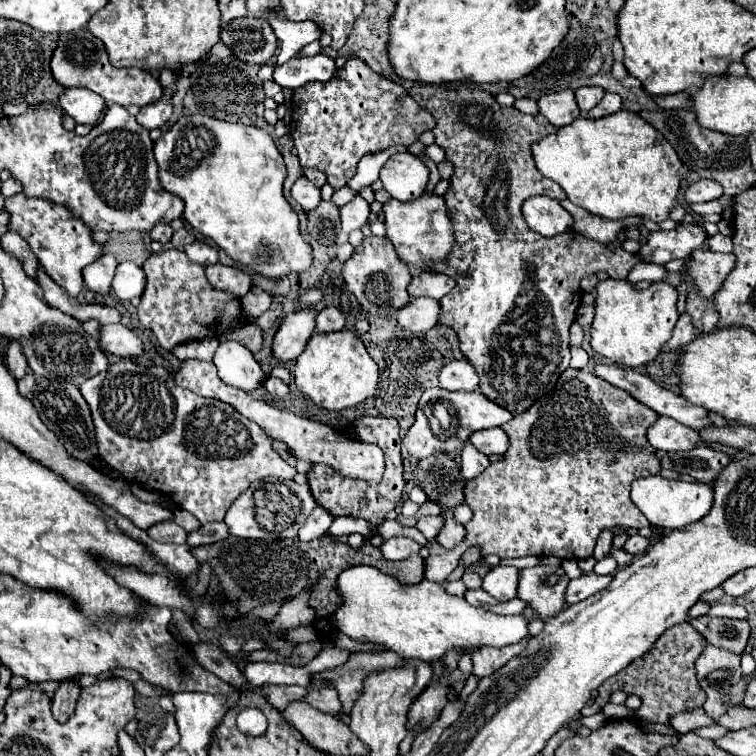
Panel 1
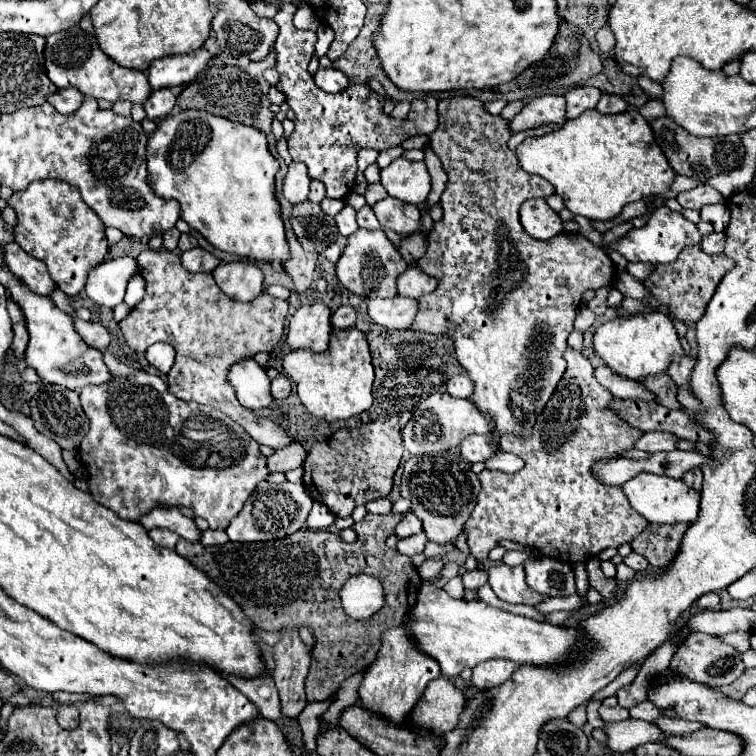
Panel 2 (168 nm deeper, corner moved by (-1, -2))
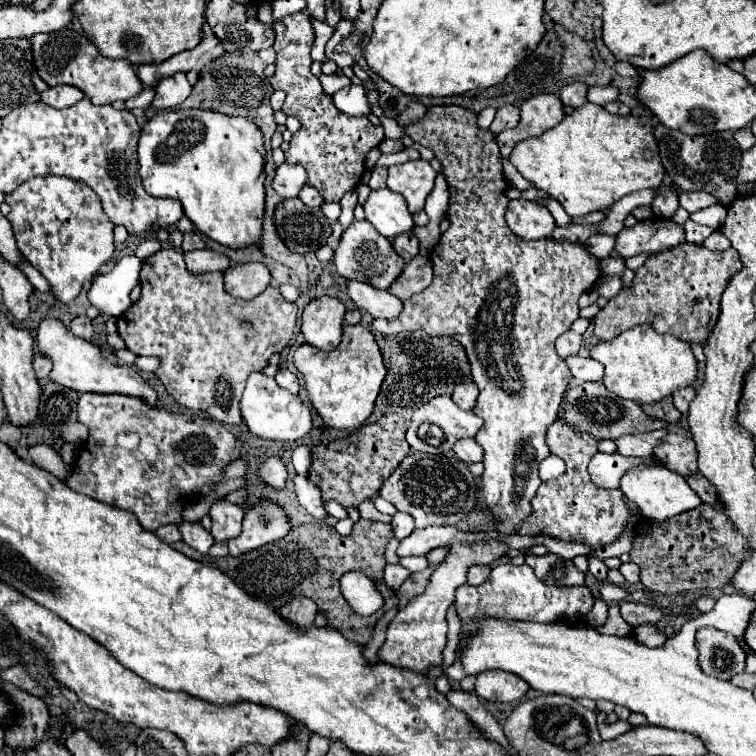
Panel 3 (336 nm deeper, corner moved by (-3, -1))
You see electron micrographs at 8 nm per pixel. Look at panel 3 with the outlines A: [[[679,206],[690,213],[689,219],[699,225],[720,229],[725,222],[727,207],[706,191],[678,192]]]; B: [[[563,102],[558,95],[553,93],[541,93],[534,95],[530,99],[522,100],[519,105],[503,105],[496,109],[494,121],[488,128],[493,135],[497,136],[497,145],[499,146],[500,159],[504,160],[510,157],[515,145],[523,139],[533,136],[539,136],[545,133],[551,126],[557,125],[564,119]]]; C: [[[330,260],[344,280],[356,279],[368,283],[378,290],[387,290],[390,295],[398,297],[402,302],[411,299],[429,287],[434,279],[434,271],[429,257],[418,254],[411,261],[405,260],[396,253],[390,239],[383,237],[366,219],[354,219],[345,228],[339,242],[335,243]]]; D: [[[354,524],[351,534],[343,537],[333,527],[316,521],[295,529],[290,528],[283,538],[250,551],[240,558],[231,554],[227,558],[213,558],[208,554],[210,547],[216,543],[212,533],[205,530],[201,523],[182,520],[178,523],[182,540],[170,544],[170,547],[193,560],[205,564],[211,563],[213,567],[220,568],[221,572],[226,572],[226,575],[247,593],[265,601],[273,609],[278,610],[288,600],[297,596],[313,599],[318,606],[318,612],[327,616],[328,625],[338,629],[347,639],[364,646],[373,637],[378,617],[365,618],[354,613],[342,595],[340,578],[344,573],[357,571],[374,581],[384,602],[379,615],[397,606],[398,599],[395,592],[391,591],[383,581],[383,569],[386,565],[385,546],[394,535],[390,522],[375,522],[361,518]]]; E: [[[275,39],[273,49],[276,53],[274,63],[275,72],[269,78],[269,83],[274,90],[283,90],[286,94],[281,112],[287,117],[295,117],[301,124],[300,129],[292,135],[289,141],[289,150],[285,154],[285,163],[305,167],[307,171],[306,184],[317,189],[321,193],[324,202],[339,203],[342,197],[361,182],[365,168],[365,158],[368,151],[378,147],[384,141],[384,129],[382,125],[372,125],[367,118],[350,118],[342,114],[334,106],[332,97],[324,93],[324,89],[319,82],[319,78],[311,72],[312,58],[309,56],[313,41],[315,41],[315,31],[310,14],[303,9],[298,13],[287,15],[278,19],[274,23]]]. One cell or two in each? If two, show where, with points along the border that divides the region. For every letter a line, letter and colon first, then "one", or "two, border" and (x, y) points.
A: two, border (718, 203), (716, 202), (690, 214)
B: two, border (519, 105), (520, 118), (518, 123), (512, 129), (505, 129), (497, 136)
C: two, border (406, 262), (397, 276), (387, 289)
D: two, border (182, 540), (199, 553), (207, 554)
E: one

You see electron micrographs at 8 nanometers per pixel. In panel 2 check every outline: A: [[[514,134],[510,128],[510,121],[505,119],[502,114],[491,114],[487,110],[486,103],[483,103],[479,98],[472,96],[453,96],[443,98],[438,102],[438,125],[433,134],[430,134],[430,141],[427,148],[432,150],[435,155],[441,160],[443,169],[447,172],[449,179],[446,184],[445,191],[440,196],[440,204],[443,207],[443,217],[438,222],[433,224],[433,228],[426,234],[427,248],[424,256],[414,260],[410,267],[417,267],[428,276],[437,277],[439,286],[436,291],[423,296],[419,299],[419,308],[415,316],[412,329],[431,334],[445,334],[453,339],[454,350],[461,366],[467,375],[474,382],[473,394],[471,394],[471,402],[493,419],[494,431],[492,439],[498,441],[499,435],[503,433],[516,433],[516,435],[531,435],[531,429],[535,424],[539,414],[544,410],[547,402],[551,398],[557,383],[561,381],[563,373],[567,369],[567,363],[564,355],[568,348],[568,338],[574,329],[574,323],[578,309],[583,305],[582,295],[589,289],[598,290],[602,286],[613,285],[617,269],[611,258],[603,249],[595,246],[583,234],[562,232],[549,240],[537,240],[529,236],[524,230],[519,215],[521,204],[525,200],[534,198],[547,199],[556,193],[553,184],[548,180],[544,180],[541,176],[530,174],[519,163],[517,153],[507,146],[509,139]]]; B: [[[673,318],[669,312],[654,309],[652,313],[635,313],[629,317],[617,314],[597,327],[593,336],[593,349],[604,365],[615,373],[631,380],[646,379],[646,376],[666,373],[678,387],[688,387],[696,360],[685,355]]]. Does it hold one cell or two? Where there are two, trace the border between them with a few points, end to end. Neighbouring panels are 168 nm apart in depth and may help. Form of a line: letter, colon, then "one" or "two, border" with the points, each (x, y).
A: one
B: two, border (684, 354), (676, 354), (668, 363), (666, 372)

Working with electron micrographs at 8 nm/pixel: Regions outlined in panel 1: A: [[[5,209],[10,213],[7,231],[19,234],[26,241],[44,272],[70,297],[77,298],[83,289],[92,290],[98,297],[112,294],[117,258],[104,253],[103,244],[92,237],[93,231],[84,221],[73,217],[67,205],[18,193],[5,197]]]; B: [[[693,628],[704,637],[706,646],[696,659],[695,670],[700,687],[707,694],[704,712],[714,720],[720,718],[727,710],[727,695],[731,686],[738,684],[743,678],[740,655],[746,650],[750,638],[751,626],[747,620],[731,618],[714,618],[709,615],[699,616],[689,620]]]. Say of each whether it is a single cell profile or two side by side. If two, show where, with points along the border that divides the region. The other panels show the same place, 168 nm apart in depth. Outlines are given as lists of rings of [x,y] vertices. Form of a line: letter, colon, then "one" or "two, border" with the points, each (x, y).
A: two, border (103, 253), (83, 269), (82, 279), (84, 288)
B: two, border (707, 643), (709, 642), (728, 649), (739, 655)

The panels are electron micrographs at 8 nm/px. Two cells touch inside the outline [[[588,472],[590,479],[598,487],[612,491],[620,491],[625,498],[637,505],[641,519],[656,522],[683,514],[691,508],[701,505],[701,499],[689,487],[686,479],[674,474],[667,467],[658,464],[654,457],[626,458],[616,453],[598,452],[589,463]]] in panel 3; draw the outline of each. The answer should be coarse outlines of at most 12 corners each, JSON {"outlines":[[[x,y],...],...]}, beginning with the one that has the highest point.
{"outlines":[[[598,452],[589,463],[598,487],[620,490],[621,478],[636,465],[658,464],[654,457],[626,458]],[[661,464],[629,468],[619,491],[656,522],[702,502]]]}

